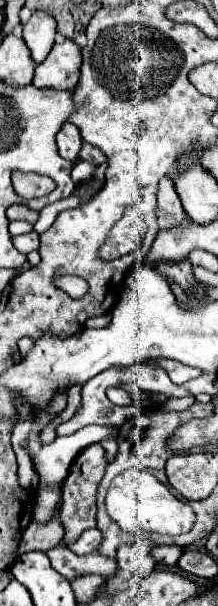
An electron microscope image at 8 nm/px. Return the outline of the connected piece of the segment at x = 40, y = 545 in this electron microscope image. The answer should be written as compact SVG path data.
M56 507L56 513L52 515L50 521L46 523L30 523L28 529L24 531L22 535L22 541L20 541L20 555L28 553L28 551L48 551L52 547L56 547L60 543L60 539L64 537L64 527L58 519L58 513L60 513L60 507Z

